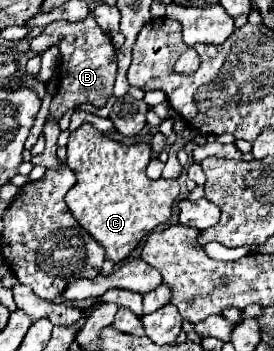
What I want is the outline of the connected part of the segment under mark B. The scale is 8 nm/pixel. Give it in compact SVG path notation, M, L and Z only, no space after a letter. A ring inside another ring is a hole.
M87 16L81 22L53 22L30 42L31 50L39 53L54 45L61 50L61 64L57 72L57 94L51 100L47 120L57 122L67 110L83 102L89 102L97 108L105 106L107 98L113 94L113 82L117 74L117 56L111 36L97 26L93 16Z

